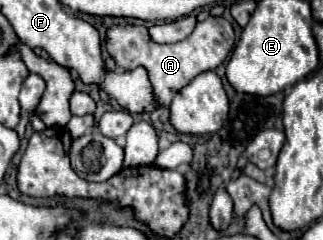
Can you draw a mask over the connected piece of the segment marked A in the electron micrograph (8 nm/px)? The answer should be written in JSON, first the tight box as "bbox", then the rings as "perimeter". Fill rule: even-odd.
{"bbox":[105,17,235,109],"perimeter":[[[207,17],[205,21],[197,23],[195,31],[187,39],[171,45],[159,45],[151,41],[145,25],[113,25],[107,29],[105,37],[107,53],[115,59],[119,69],[123,71],[131,71],[135,67],[147,69],[155,103],[165,109],[171,105],[173,95],[181,87],[185,87],[191,79],[195,79],[199,73],[217,69],[231,53],[233,43],[235,43],[235,33],[225,17]]]}

